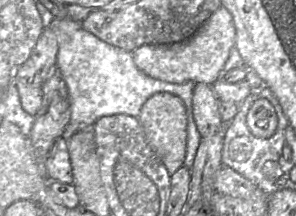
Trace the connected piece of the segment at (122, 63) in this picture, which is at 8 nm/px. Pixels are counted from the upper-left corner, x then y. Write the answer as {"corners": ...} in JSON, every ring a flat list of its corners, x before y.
{"corners":[[69,18,57,19,49,27,57,36,59,51,57,68,60,70,70,96,70,124,80,128,91,128,100,118,115,114,126,114,139,117,145,102,152,95,168,92,178,96,187,109,187,147,184,167,192,169,201,142,193,116,193,91,195,82,187,81,182,84,169,83,154,79,139,70,134,62,132,52,110,45,86,31,81,22]]}

